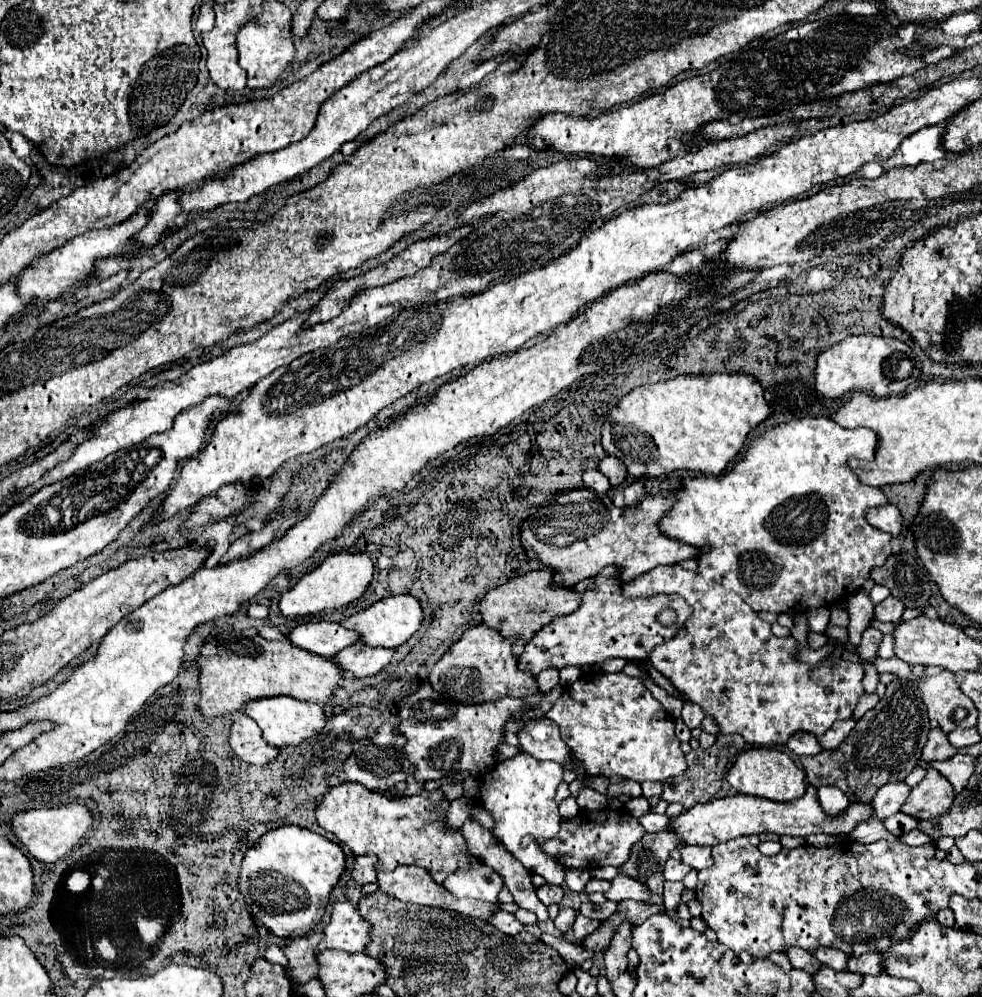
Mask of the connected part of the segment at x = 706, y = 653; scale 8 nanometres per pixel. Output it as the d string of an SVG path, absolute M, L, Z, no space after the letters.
M681 565L655 567L653 571L647 571L645 575L639 575L629 583L623 583L621 593L625 593L627 597L655 597L677 593L693 607L693 615L687 619L681 631L677 631L677 635L667 643L655 647L649 655L649 661L659 673L669 679L683 701L699 705L703 713L715 721L719 735L735 733L751 745L783 745L789 735L797 731L821 735L837 719L849 719L859 697L865 693L861 685L865 669L861 667L861 663L851 663L845 659L839 659L837 665L827 665L825 659L817 665L803 663L795 657L799 643L791 635L785 639L775 637L769 623L759 619L757 613L747 603L743 603L735 591L727 591L713 581L703 581L701 575L687 571Z

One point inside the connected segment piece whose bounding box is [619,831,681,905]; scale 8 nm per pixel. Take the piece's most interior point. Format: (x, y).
(645, 863)

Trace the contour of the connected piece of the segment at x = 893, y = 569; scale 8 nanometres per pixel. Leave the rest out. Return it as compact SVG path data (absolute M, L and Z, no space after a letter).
M909 553L891 555L883 567L875 567L869 575L877 585L891 589L907 609L923 611L929 605L931 585L921 559Z

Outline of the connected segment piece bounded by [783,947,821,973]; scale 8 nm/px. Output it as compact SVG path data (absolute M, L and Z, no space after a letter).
M791 947L789 951L783 951L787 957L789 957L789 963L791 967L797 967L797 969L803 969L807 973L817 973L817 969L821 967L821 963L805 949L799 949L799 947Z

